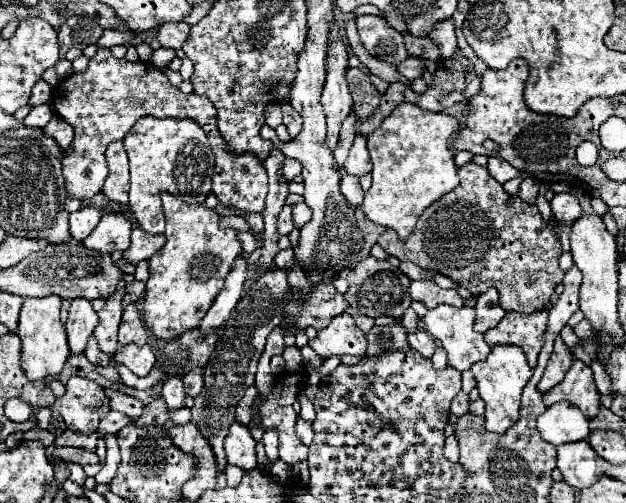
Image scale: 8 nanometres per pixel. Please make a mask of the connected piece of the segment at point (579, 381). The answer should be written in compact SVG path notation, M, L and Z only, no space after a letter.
M581 360L573 362L561 384L543 394L543 402L547 406L559 400L575 404L587 418L593 418L599 412L599 392L593 380L593 372Z

